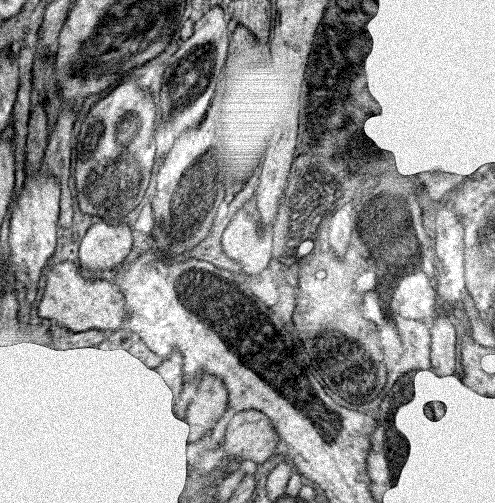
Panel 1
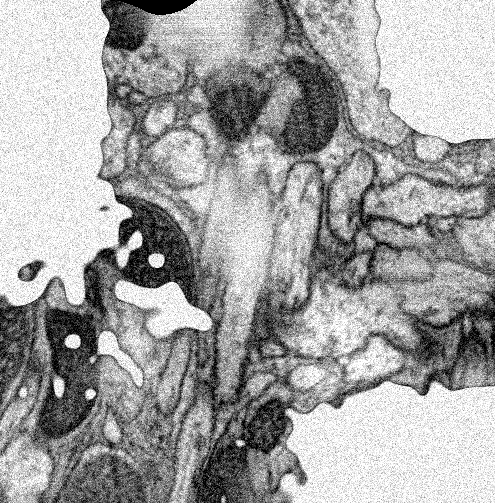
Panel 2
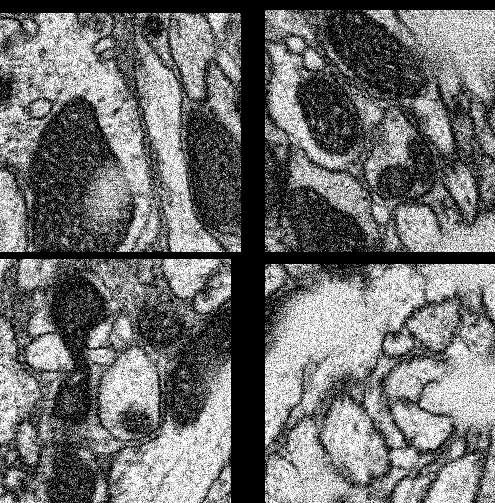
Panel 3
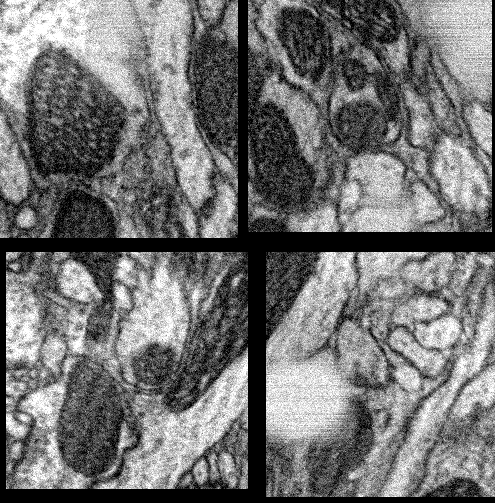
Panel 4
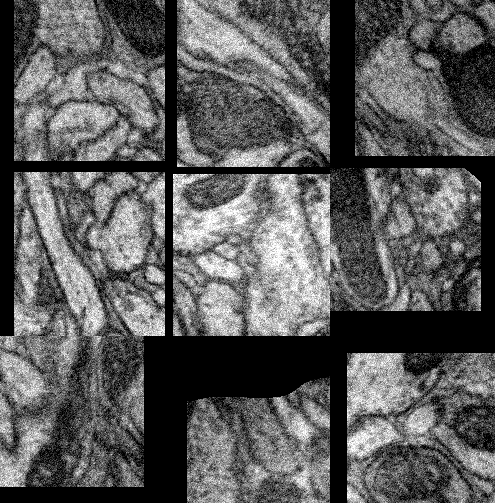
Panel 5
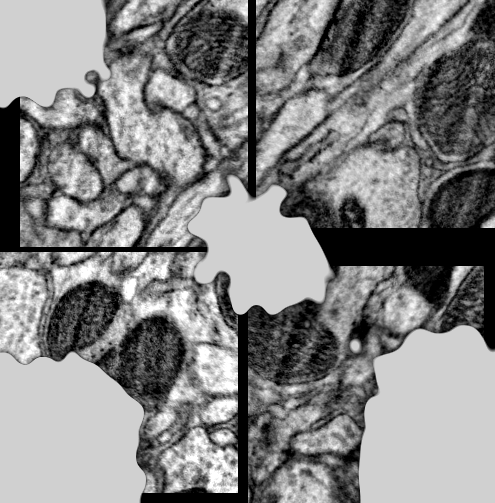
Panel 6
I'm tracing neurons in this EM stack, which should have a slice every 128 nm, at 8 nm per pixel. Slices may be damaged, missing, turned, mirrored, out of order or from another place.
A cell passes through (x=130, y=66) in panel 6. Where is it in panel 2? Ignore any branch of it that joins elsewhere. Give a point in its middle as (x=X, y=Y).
(x=330, y=323)

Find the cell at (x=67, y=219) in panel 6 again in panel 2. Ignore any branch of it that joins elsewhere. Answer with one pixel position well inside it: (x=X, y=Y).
(x=408, y=202)

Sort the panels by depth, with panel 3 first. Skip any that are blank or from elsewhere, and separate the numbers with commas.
3, 4, 1, 5, 2, 6

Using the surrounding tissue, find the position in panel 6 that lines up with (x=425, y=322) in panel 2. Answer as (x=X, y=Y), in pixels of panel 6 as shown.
(x=109, y=107)

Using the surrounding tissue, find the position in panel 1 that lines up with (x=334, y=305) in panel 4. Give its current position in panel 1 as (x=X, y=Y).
(x=175, y=363)

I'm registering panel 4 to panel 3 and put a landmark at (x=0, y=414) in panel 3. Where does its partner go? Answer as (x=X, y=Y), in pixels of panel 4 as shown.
(x=31, y=345)

